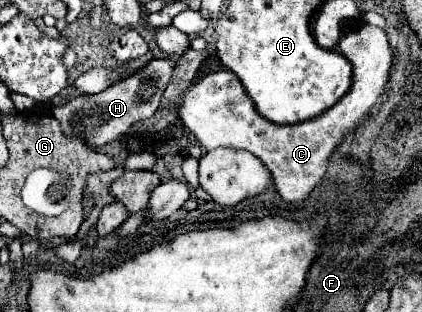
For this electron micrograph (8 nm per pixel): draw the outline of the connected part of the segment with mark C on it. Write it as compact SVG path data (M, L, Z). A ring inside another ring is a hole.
M365 23L361 29L347 33L337 47L339 53L353 65L351 91L347 91L347 95L329 111L311 121L297 125L275 125L267 121L257 113L241 81L233 75L233 71L227 69L189 83L181 93L181 101L177 103L177 117L205 149L231 147L251 151L271 171L275 189L285 201L303 201L321 183L329 157L343 143L345 135L353 129L359 129L371 117L371 109L381 103L389 87L395 49L391 47L389 37L381 27Z

